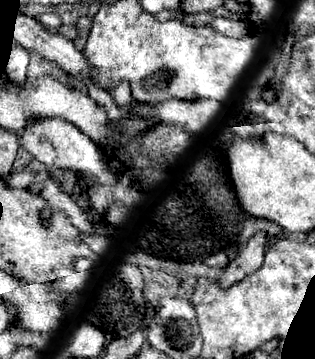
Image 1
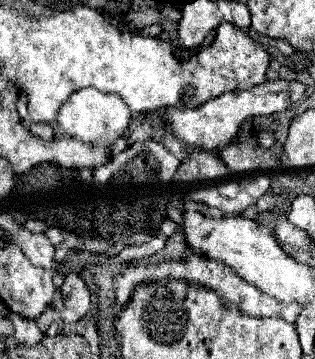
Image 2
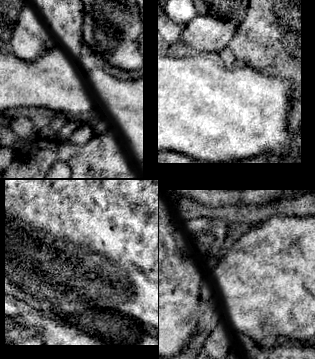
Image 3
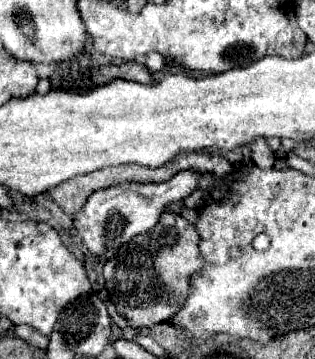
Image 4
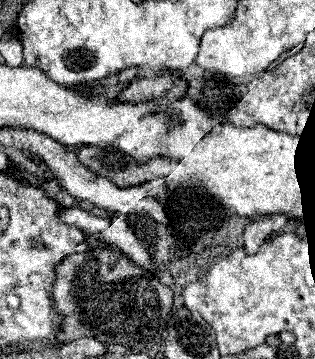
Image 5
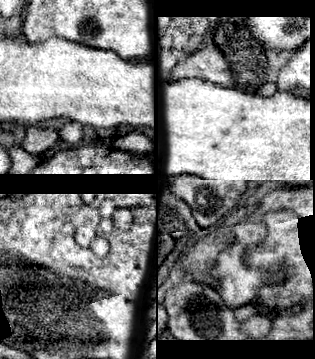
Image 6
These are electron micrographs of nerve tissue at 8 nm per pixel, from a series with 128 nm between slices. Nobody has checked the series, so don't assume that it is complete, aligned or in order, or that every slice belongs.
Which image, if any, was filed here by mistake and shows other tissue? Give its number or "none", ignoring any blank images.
none

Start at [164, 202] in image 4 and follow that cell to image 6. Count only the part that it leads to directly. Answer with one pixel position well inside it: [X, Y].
[211, 192]

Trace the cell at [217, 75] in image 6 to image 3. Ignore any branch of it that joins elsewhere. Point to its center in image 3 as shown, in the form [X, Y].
[202, 34]

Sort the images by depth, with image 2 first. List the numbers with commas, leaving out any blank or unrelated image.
2, 1, 5, 4, 6, 3

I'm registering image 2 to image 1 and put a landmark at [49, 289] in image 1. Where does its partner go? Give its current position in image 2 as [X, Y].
[244, 258]

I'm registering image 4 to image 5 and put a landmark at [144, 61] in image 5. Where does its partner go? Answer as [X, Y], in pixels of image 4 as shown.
[152, 62]

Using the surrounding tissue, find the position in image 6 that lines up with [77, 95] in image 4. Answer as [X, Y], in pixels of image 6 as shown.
[238, 106]

